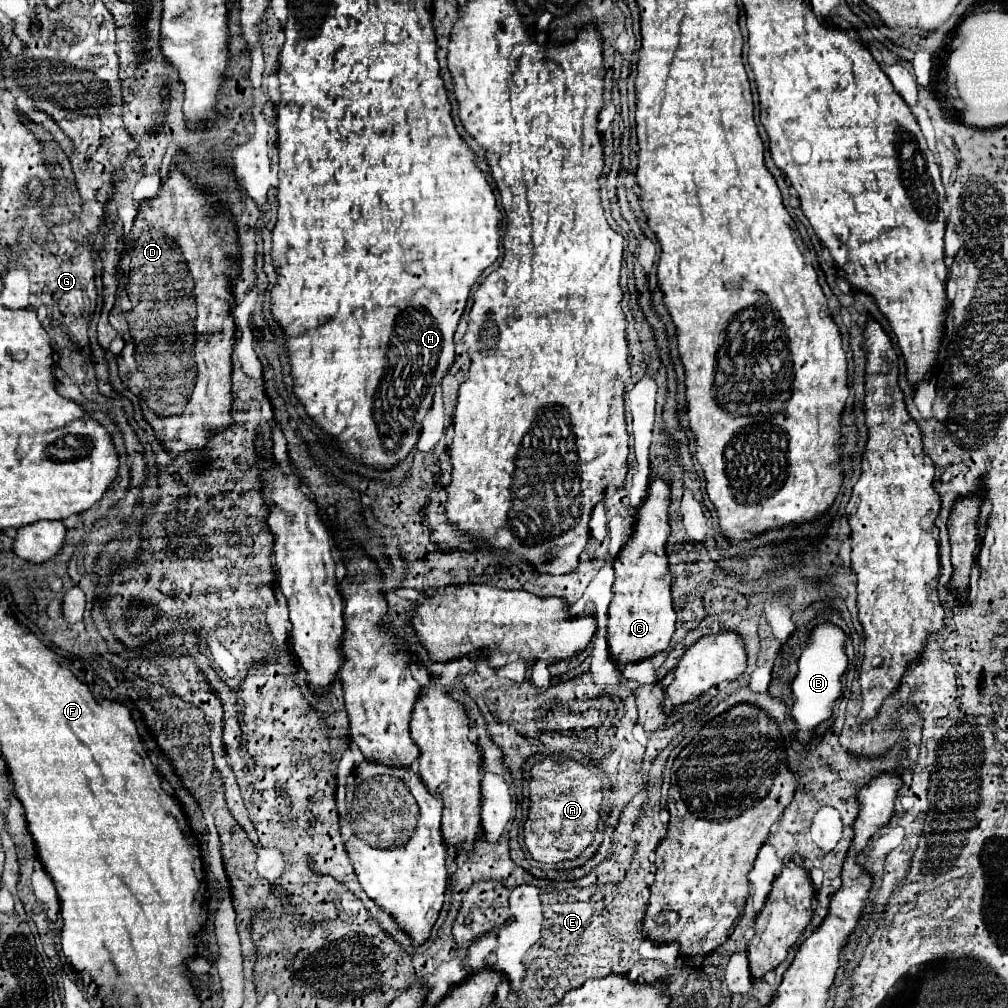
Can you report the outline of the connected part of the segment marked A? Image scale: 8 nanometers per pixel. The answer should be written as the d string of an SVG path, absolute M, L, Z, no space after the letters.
M542 758L530 768L530 810L524 822L524 844L542 864L578 858L592 842L602 812L602 780L572 758Z

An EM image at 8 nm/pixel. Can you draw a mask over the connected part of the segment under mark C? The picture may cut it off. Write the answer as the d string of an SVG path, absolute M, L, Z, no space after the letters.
M656 478L650 484L648 496L638 510L640 520L636 524L636 534L630 538L630 542L614 560L616 578L612 586L614 598L608 610L606 642L612 660L618 662L620 666L640 662L668 648L668 642L674 634L676 612L672 608L670 572L668 572L668 558L664 550L666 538L670 534L668 496L670 496L670 486L664 480Z

